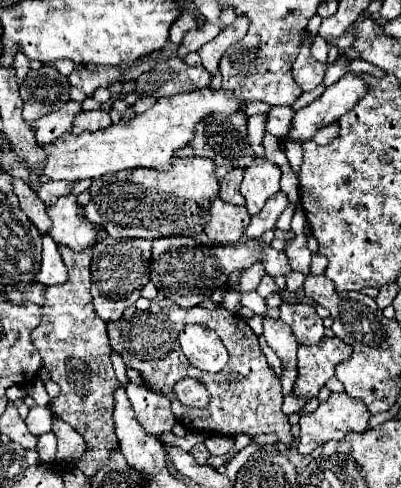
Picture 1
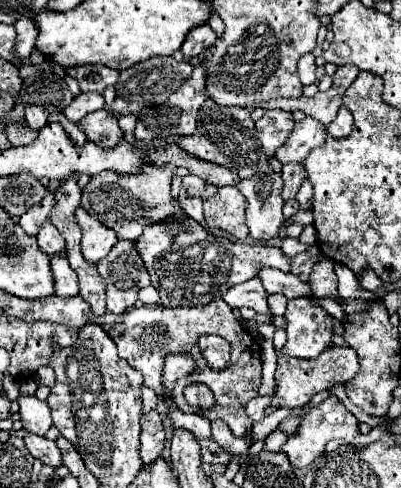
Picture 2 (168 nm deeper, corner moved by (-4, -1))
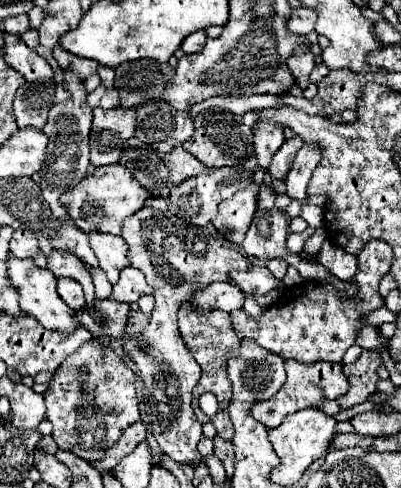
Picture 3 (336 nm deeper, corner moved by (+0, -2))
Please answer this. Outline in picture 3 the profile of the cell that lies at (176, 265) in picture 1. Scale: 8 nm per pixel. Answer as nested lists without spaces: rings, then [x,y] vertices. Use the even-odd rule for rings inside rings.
[[[143,207],[137,211],[137,215],[129,215],[129,219],[125,219],[121,237],[129,245],[131,265],[141,269],[147,277],[147,283],[155,289],[155,309],[149,325],[141,333],[125,337],[121,347],[125,357],[129,357],[129,361],[139,369],[143,383],[139,401],[145,405],[147,423],[159,447],[171,459],[197,467],[201,463],[197,453],[201,423],[191,407],[191,391],[201,377],[201,367],[193,355],[189,355],[189,349],[177,331],[177,311],[179,305],[195,291],[215,281],[229,281],[229,271],[251,267],[251,261],[239,251],[219,245],[211,235],[205,235],[203,239],[201,227],[193,227],[175,215],[149,207]]]

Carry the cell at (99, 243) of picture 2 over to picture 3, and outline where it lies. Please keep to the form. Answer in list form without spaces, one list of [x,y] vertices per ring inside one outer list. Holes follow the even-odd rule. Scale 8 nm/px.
[[[89,233],[89,241],[99,259],[99,267],[105,271],[107,279],[115,285],[121,269],[125,265],[127,267],[131,265],[125,241],[119,235],[109,235],[109,233]]]

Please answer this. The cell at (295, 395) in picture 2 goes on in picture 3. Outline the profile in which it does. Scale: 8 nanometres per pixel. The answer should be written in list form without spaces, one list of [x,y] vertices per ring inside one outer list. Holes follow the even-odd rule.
[[[285,361],[285,371],[287,371],[287,381],[279,389],[279,393],[273,399],[261,401],[253,407],[253,417],[259,423],[263,423],[267,429],[275,429],[277,425],[283,423],[283,419],[287,415],[291,415],[299,409],[307,409],[307,407],[319,409],[323,405],[323,401],[331,401],[331,399],[337,399],[337,397],[345,395],[347,387],[349,387],[347,377],[343,375],[339,363],[319,361],[319,363],[305,365],[305,363],[299,363],[299,361]]]

